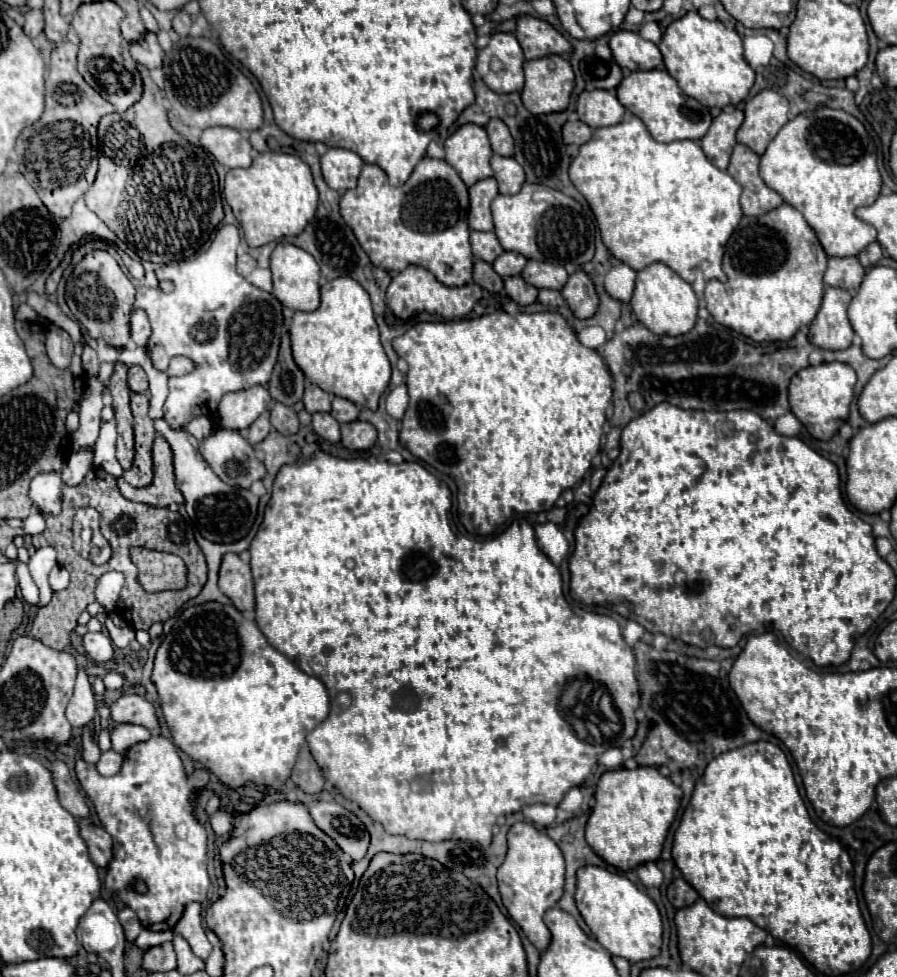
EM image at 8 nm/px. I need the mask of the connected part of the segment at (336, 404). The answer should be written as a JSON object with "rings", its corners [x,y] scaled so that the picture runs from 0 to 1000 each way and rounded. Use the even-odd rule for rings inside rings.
{"rings":[[[373,407],[371,409],[371,420],[369,420],[371,428],[376,428],[376,432],[394,432],[400,428],[400,418],[385,407]]]}

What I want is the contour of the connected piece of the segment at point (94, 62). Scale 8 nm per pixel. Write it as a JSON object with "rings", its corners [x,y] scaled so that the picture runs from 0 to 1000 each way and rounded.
{"rings":[[[104,2],[95,4],[86,10],[81,16],[79,27],[84,29],[90,47],[88,47],[88,76],[95,80],[95,84],[110,92],[110,96],[126,106],[128,115],[139,115],[151,104],[157,102],[159,96],[159,84],[157,76],[153,72],[153,66],[148,63],[144,55],[144,47],[135,37],[133,25],[139,18],[139,12],[128,2]]]}

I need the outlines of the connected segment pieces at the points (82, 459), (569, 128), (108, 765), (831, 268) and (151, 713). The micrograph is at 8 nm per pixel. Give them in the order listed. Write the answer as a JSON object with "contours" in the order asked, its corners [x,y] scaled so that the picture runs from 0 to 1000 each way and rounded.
{"contours":[[[[95,456],[86,463],[81,463],[75,471],[72,471],[72,477],[68,481],[68,487],[70,487],[70,493],[72,495],[88,495],[95,485],[104,479],[104,465],[106,465],[106,459],[101,456]]],[[[645,123],[632,125],[632,127],[628,129],[628,141],[630,141],[632,147],[643,147],[643,149],[648,149],[648,147],[652,147],[652,145],[659,141],[659,137],[661,137],[659,131],[657,131],[654,127],[645,125]]],[[[119,768],[113,772],[113,778],[108,780],[108,788],[113,794],[126,794],[135,786],[135,780],[137,780],[137,774],[133,770]]],[[[924,264],[918,289],[953,301],[964,285],[964,274],[955,264]]],[[[137,710],[124,721],[124,735],[128,739],[144,739],[166,745],[171,751],[177,749],[177,733],[173,723],[155,710]]]]}

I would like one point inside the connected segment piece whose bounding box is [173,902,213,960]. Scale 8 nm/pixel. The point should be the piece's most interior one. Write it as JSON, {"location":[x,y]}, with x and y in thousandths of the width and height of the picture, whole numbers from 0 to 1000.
{"location":[211,948]}

